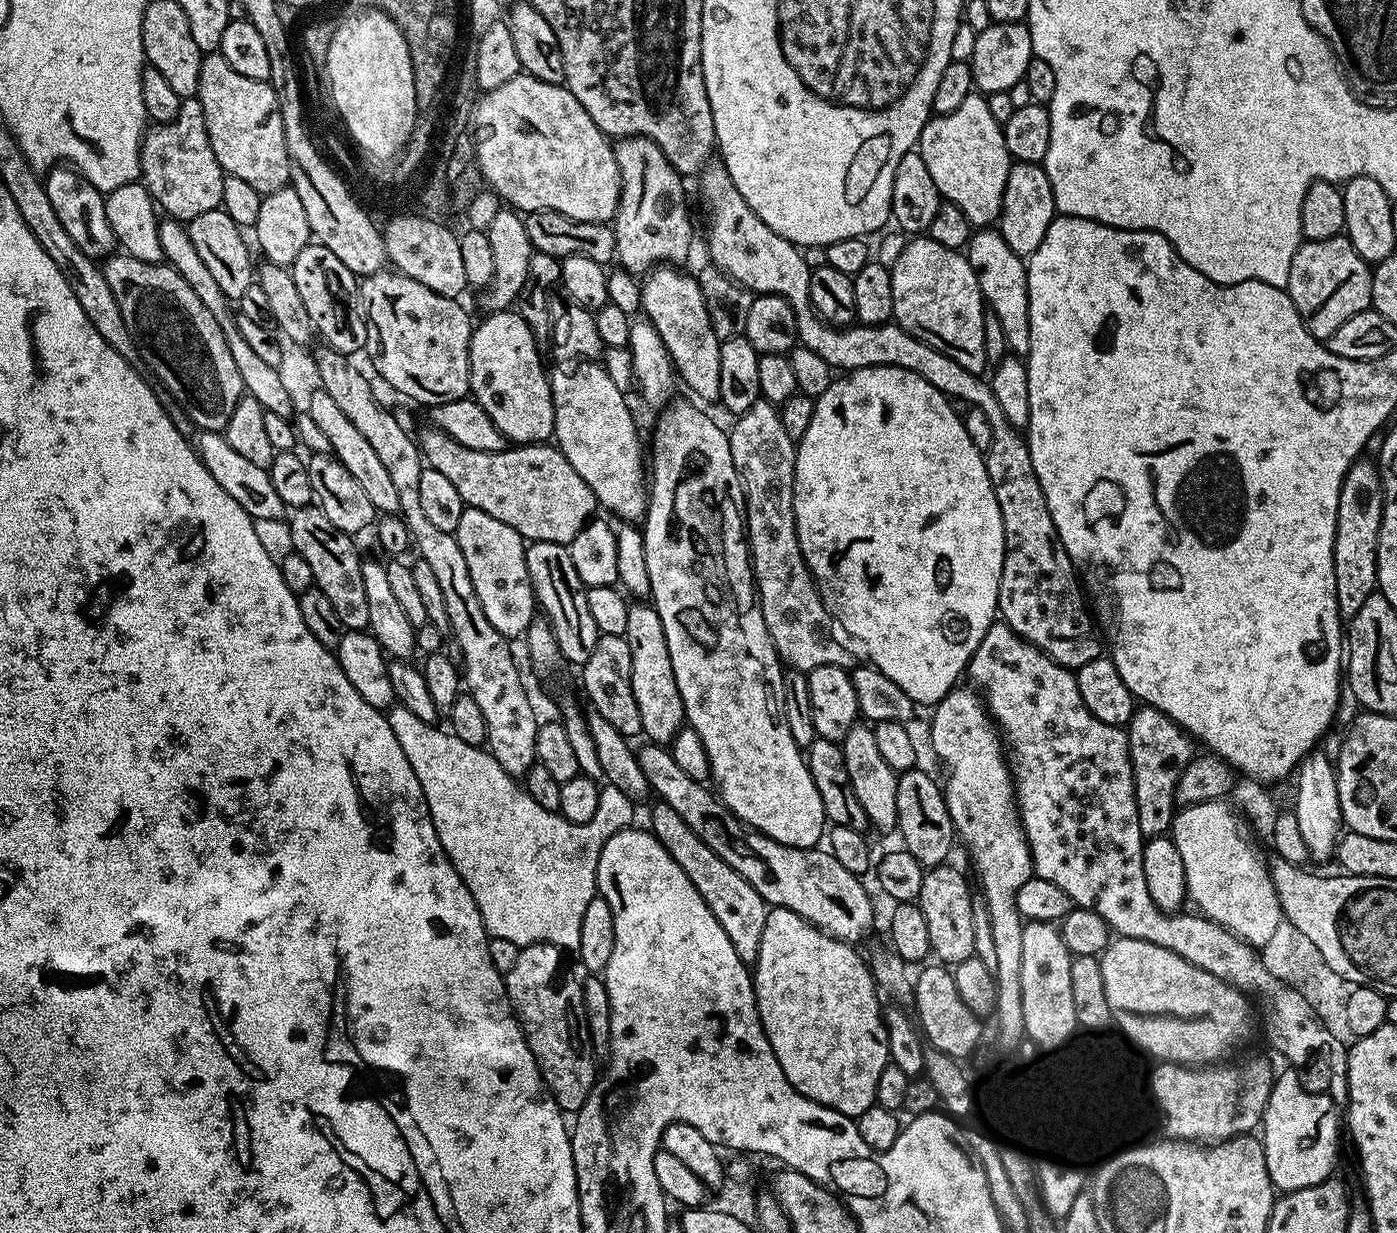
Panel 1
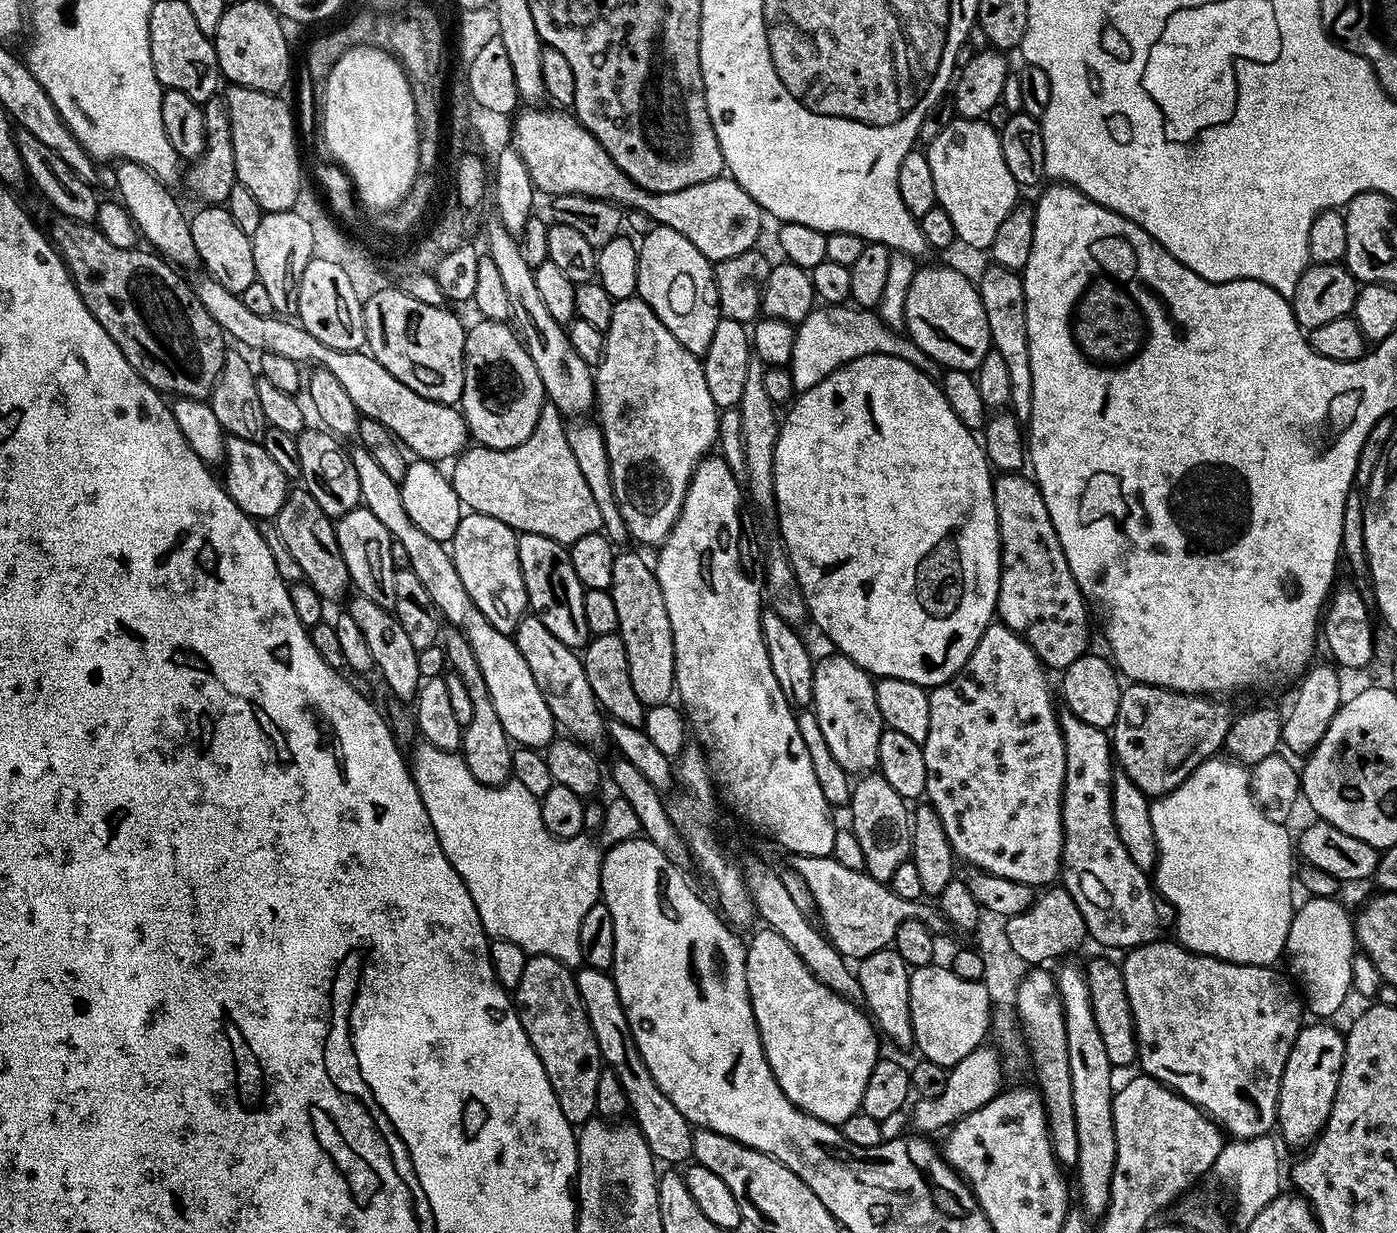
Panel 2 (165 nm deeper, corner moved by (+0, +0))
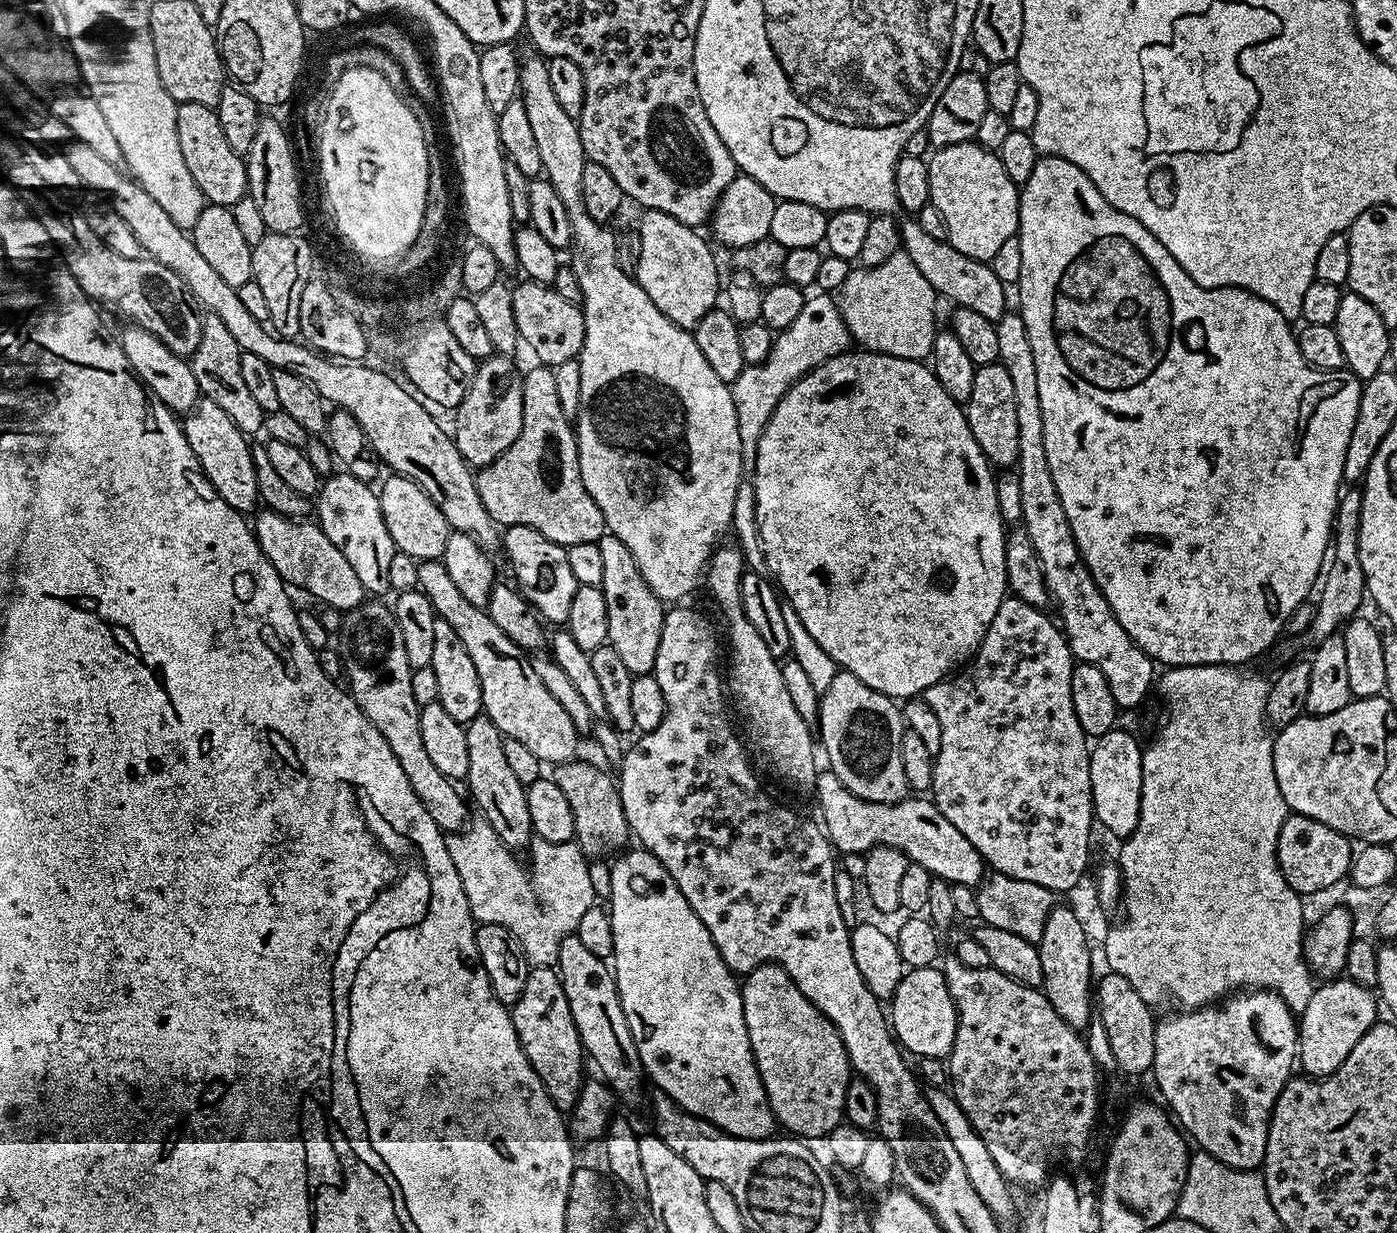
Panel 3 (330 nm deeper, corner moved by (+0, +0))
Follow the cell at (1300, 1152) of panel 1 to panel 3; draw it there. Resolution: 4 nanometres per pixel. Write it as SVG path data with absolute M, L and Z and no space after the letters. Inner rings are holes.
M1334 978L1313 991L1304 1012L1299 1013L1300 1047L1298 1064L1308 1078L1323 1078L1334 1074L1338 1066L1350 1058L1350 1050L1358 1046L1362 1034L1377 1023L1378 1000L1373 989L1364 988L1347 978Z

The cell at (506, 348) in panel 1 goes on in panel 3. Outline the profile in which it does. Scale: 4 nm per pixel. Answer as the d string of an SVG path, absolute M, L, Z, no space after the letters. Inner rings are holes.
M493 354L487 359L481 359L459 408L455 409L454 439L469 466L494 462L511 446L522 430L524 378L521 369L516 369L512 359L508 354Z

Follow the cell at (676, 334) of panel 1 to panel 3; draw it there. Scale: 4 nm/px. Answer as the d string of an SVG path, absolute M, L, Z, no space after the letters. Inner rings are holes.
M644 210L638 217L640 223L640 253L636 256L636 272L634 268L634 279L640 283L642 290L646 290L646 294L650 294L650 302L654 302L654 306L658 306L658 310L662 310L662 314L666 314L666 318L670 318L670 322L674 322L680 328L687 328L689 330L695 329L698 322L702 322L704 315L714 307L717 307L718 300L716 295L721 295L722 280L720 284L720 272L716 269L716 256L712 253L713 245L703 240L699 235L701 234L697 229L686 226L682 222L678 222L678 218L670 218L670 214L665 212L653 212L651 210Z

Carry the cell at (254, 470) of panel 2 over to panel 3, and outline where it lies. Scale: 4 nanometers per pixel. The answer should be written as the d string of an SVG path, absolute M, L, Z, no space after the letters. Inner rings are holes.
M200 398L196 407L183 417L182 427L190 450L198 458L204 476L212 484L212 489L241 514L248 514L258 504L258 478L252 458L252 444L249 437L226 415L216 403Z

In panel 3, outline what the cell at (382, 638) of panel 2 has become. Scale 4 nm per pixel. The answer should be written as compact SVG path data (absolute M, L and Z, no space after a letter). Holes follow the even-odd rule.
M271 510L261 513L256 524L254 520L256 540L260 544L262 554L266 554L274 570L278 570L285 585L309 592L316 602L334 606L340 614L364 603L366 593L362 581L359 580L358 574L354 574L350 562L346 562L342 550L338 550L338 546L334 546L334 542L326 538L319 523L304 524L308 522L300 518L289 518Z

